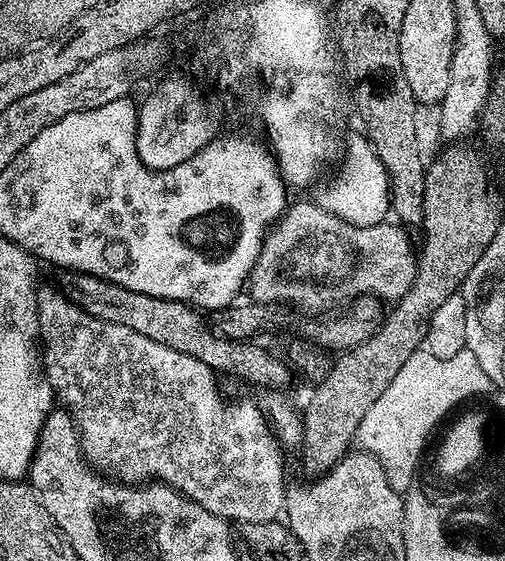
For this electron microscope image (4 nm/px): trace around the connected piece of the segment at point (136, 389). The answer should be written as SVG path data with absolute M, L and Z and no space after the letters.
M41 286L36 292L38 301L38 317L40 318L40 345L44 361L44 372L50 381L53 392L58 396L73 421L76 422L76 430L80 432L80 450L85 459L92 464L95 470L129 485L140 485L148 480L156 480L167 483L175 491L181 491L190 501L202 505L210 513L214 513L220 519L226 519L233 524L261 523L271 519L279 520L284 510L284 496L286 494L286 482L284 483L284 455L281 444L270 428L269 420L265 412L260 411L252 403L224 403L220 396L220 387L216 384L217 372L207 367L202 361L196 360L186 353L170 349L166 345L152 341L134 329L128 329L125 325L114 324L112 321L100 320L91 313L84 311L77 302L67 294L55 291L52 287Z

